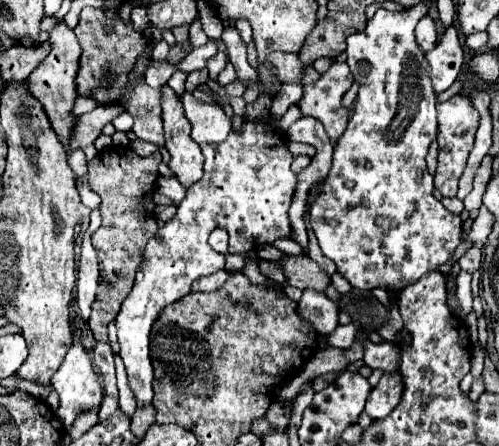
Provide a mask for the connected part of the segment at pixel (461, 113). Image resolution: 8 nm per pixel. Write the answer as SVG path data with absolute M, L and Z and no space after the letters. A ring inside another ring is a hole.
M459 92L453 98L449 98L447 102L437 104L437 122L439 122L439 132L437 132L439 164L437 164L437 172L435 172L435 188L443 196L456 196L459 179L465 170L465 164L467 164L467 156L469 156L473 142L475 142L475 132L479 126L479 114L473 108L471 100L467 100L467 96ZM441 182L447 184L447 192L441 190Z

